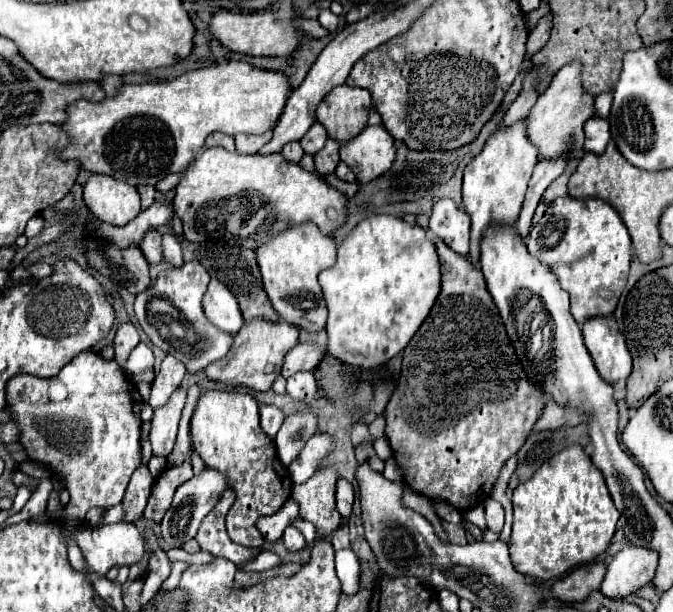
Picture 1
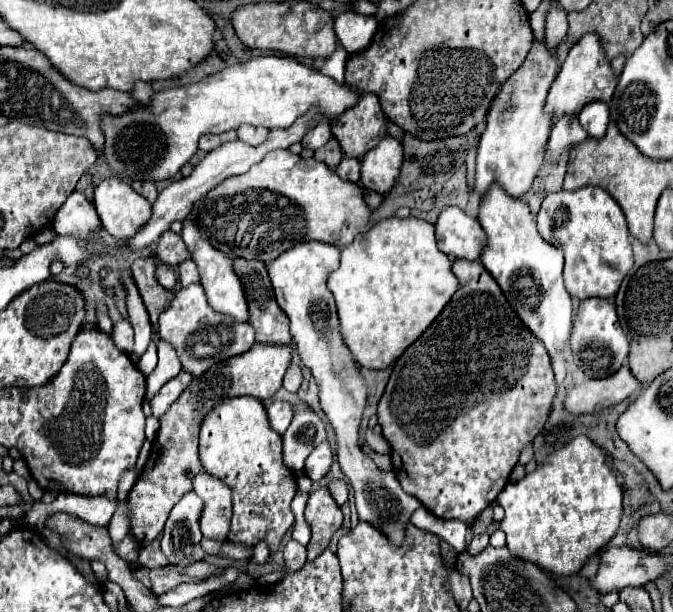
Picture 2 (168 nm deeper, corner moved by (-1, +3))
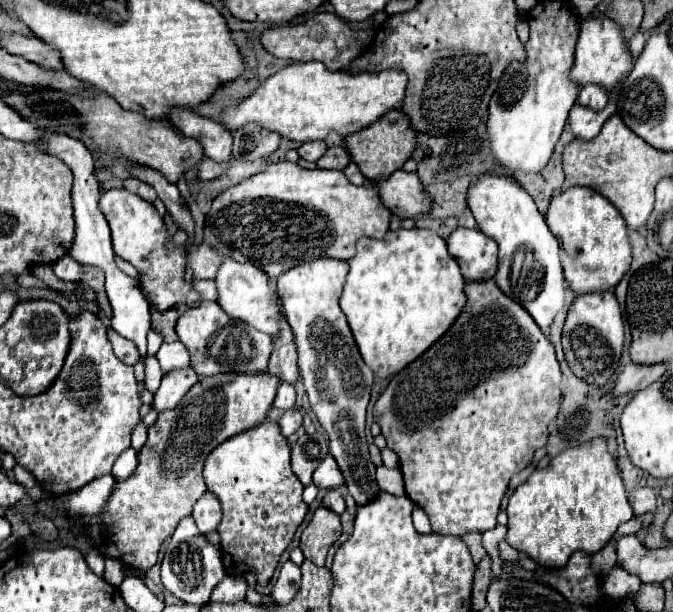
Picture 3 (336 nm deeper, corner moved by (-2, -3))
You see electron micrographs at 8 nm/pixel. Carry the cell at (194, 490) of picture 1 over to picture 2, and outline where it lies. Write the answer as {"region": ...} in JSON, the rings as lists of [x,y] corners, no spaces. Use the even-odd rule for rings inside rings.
{"region":[[[186,492],[172,508],[162,532],[162,552],[170,564],[190,564],[204,558],[200,548],[200,514],[204,500],[194,492]]]}

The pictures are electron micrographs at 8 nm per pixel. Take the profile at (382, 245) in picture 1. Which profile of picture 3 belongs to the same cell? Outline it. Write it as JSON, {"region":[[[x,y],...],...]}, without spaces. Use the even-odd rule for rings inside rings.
{"region":[[[389,230],[385,238],[361,238],[357,242],[357,254],[349,260],[349,276],[341,294],[341,310],[353,330],[355,342],[365,364],[379,378],[389,378],[417,360],[423,350],[429,350],[463,312],[465,298],[465,278],[457,260],[447,252],[445,240],[433,230]]]}

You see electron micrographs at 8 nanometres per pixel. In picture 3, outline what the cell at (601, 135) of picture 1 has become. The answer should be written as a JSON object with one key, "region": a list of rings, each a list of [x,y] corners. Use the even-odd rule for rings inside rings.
{"region":[[[595,84],[583,86],[581,92],[579,92],[579,98],[577,98],[579,104],[589,106],[589,108],[593,108],[593,110],[601,110],[601,108],[607,104],[607,100],[609,100],[607,90],[603,90],[601,86],[595,86]]]}

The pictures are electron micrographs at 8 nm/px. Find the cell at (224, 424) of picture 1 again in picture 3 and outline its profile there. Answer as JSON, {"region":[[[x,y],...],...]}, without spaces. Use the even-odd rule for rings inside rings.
{"region":[[[263,422],[261,426],[219,444],[209,454],[203,476],[223,510],[217,532],[221,536],[227,574],[243,576],[253,568],[257,582],[265,586],[307,514],[307,504],[301,498],[303,484],[291,470],[291,448],[281,434],[279,424]]]}

